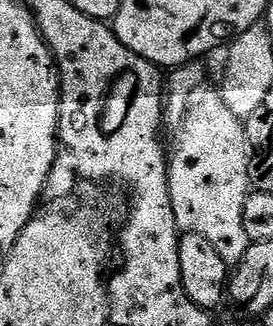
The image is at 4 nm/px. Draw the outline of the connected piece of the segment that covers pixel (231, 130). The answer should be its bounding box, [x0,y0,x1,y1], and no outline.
[168,89,250,265]

